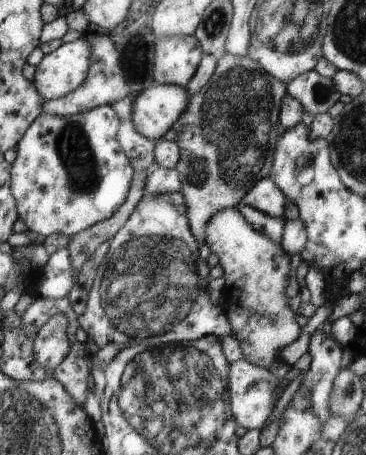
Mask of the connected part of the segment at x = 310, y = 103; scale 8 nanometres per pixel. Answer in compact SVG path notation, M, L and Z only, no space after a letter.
M309 71L287 84L287 94L297 99L305 112L313 115L328 113L342 95L332 77Z

